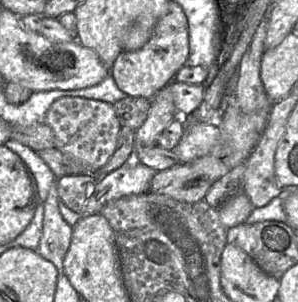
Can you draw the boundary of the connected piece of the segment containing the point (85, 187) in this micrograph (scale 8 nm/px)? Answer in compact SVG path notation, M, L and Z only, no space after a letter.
M92 173L68 175L57 179L59 199L69 209L81 214L83 207L92 196L98 180Z

